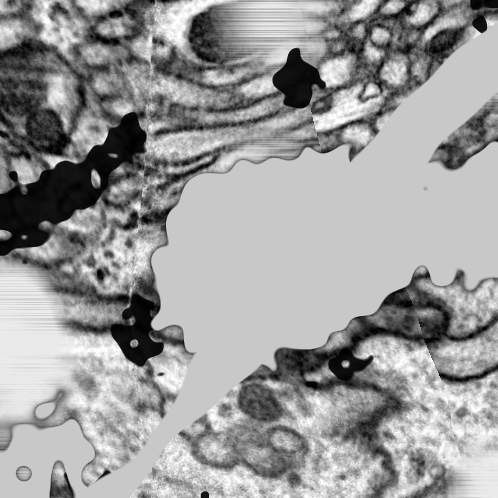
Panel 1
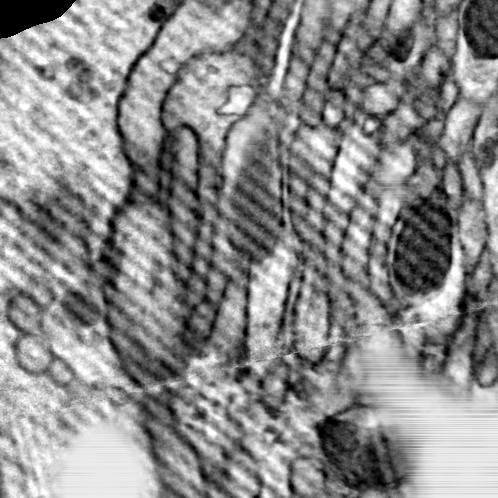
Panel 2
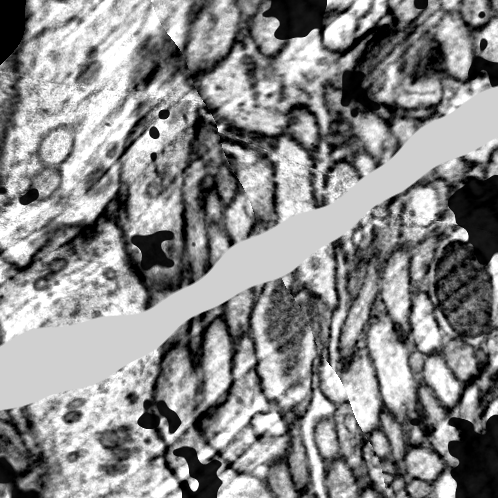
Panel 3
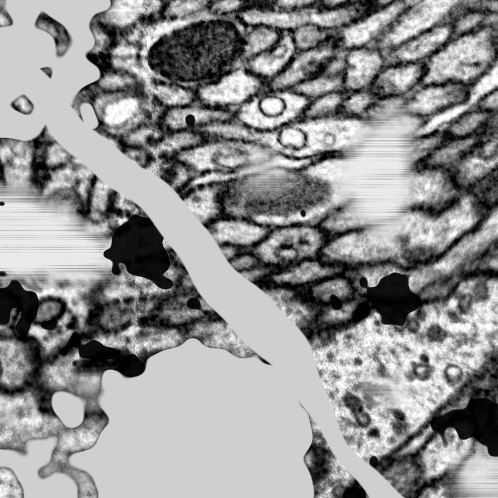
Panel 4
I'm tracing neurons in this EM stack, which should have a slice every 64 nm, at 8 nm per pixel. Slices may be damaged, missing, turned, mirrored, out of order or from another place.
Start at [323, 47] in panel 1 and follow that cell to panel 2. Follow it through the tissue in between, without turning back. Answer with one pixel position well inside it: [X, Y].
[425, 180]

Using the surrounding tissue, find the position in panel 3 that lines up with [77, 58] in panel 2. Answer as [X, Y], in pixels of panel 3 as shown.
[111, 470]

